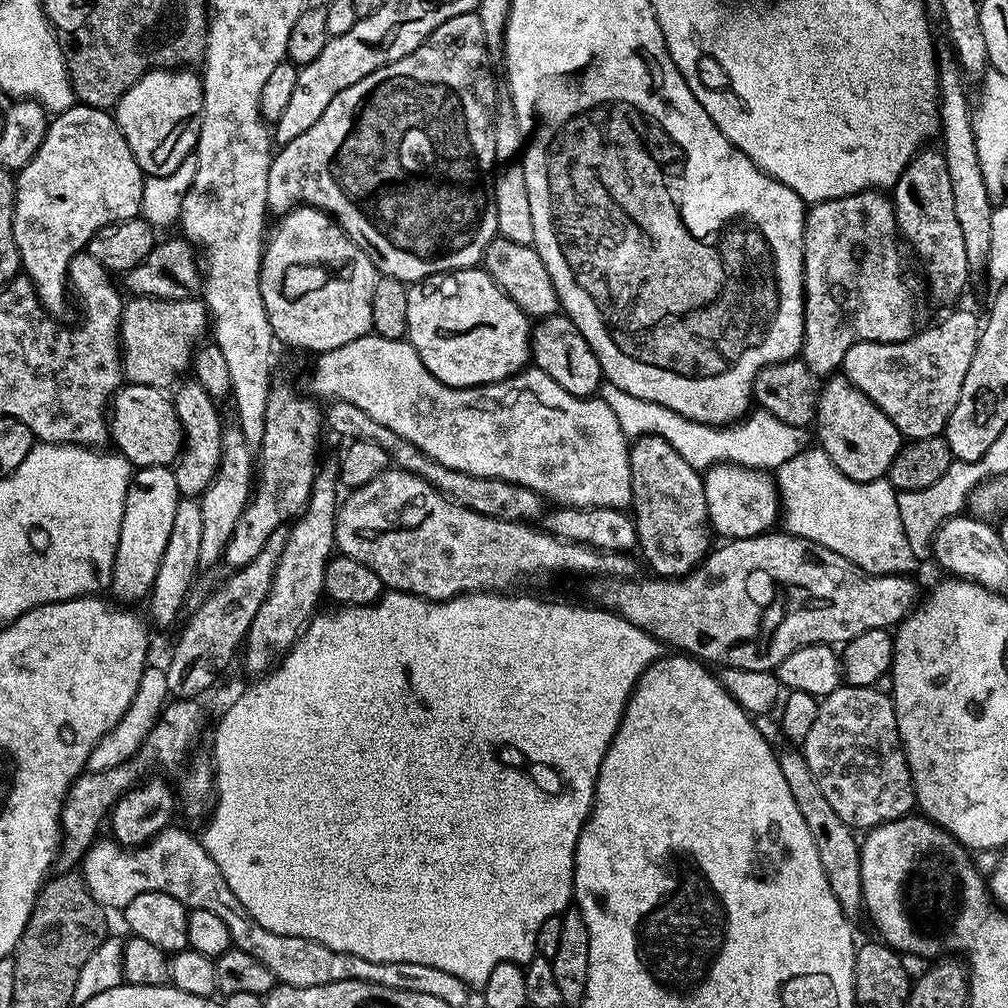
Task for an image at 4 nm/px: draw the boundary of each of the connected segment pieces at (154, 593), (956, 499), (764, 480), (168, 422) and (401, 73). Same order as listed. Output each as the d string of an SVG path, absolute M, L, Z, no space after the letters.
M182 498L178 510L174 510L174 527L170 530L170 539L166 542L166 551L162 553L162 566L158 566L158 578L146 597L148 604L147 619L160 628L168 628L180 616L184 599L188 596L188 587L196 580L196 572L201 571L198 562L198 549L202 542L202 510L196 498Z
M952 461L950 466L947 467L946 472L938 478L937 482L926 487L925 490L898 493L898 509L904 533L917 561L924 562L924 559L931 557L931 541L937 529L949 517L961 515L967 507L969 494L973 489L982 481L991 478L992 476L988 472L980 472L980 476L972 476L972 472L968 472L968 464Z
M720 463L703 473L708 522L713 533L725 541L762 536L775 529L781 515L777 483L767 471L744 465Z
M125 383L121 386L110 401L110 440L116 443L115 451L126 457L136 468L175 465L184 447L184 431L169 393L145 384Z
M476 12L458 14L458 18L450 18L435 28L423 44L417 46L406 58L398 58L354 82L354 86L346 86L322 110L322 118L306 130L306 134L298 134L298 138L283 145L273 155L272 165L268 171L266 182L266 202L269 213L283 214L293 208L307 206L318 208L328 213L341 230L359 246L370 258L380 276L389 276L403 280L411 286L439 272L456 272L460 268L475 268L483 261L486 246L498 235L498 214L494 210L494 194L492 193L492 177L496 171L496 155L494 154L494 122L496 121L496 76L492 73L493 57L486 46L486 34L482 34L482 22Z

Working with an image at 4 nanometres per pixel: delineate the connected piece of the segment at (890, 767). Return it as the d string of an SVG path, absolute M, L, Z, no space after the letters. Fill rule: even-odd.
M845 683L820 700L818 718L806 734L802 751L814 782L822 789L822 795L829 800L838 818L846 822L853 830L871 830L880 824L894 822L909 815L916 802L916 791L912 785L912 775L908 759L904 753L904 744L900 741L896 708L892 705L891 696L882 694L877 688L863 688Z

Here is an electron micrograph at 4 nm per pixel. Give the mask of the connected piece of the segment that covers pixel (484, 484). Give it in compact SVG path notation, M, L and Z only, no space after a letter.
M337 400L329 403L326 408L326 424L333 428L340 436L345 436L345 441L369 440L378 442L387 450L391 463L395 467L404 469L420 476L426 482L430 482L456 504L464 508L474 510L478 514L486 514L503 520L518 520L532 522L545 511L546 501L534 490L526 490L526 486L518 486L514 482L502 482L498 478L478 478L470 474L462 474L458 470L450 470L438 462L434 462L425 452L418 450L414 445L406 443L394 430L382 426L382 422L374 422L366 414L366 410L358 410L349 400Z

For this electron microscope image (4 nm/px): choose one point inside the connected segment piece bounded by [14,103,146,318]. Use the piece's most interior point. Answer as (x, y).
(83, 176)

